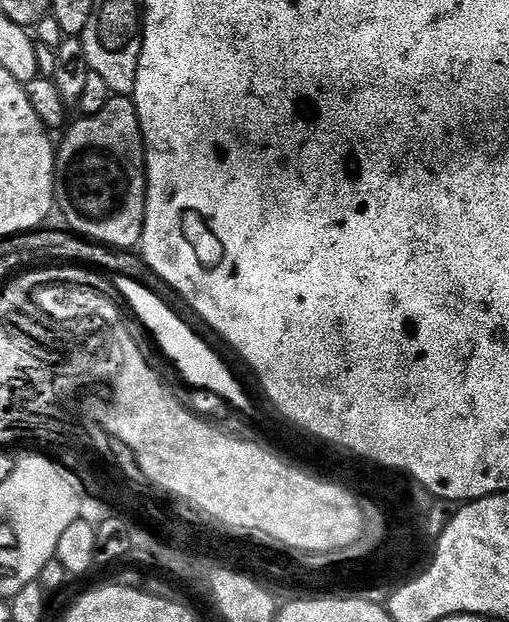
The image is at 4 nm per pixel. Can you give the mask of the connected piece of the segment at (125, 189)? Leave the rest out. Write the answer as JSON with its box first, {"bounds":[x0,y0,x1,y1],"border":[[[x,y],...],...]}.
{"bounds":[55,96,147,251],"border":[[[112,96],[111,101],[97,111],[97,115],[80,116],[78,120],[75,126],[72,124],[62,134],[63,142],[57,145],[55,204],[58,212],[63,212],[67,220],[66,228],[80,238],[116,251],[134,250],[143,239],[147,206],[147,159],[143,152],[143,136],[134,100],[131,97]]]}

